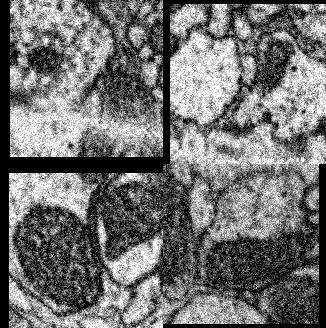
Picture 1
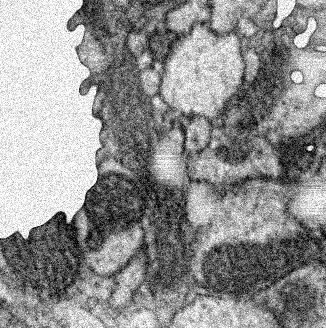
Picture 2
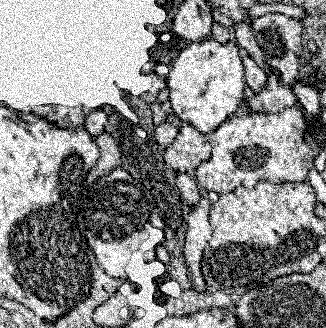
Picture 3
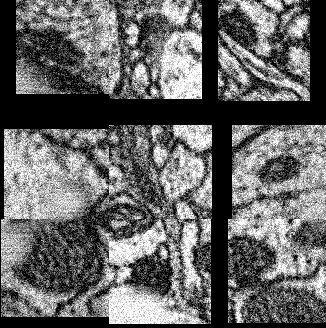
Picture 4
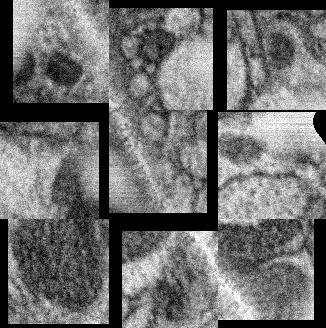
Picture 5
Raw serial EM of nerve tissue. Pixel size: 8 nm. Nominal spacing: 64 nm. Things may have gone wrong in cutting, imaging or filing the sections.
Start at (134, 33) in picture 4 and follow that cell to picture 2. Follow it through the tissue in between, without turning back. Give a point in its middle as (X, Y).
(137, 42)

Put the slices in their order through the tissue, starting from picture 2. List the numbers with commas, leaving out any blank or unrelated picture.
2, 1, 5, 3, 4

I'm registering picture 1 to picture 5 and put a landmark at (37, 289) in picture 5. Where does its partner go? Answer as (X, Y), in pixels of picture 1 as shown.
(44, 295)

